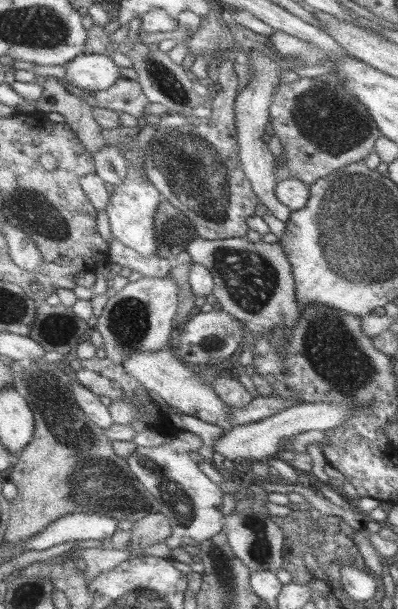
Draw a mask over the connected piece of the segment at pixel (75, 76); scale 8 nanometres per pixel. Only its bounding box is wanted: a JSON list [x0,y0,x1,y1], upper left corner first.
[65,52,124,93]

